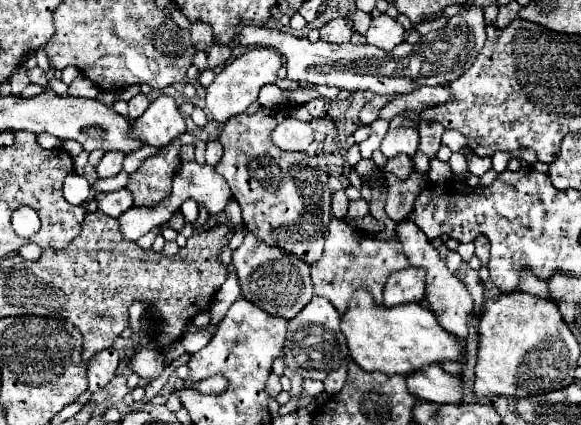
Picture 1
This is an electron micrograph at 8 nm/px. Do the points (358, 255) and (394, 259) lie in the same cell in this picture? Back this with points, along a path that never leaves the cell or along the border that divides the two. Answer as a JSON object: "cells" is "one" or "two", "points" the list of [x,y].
{"cells":"one","points":[[391,257]]}

